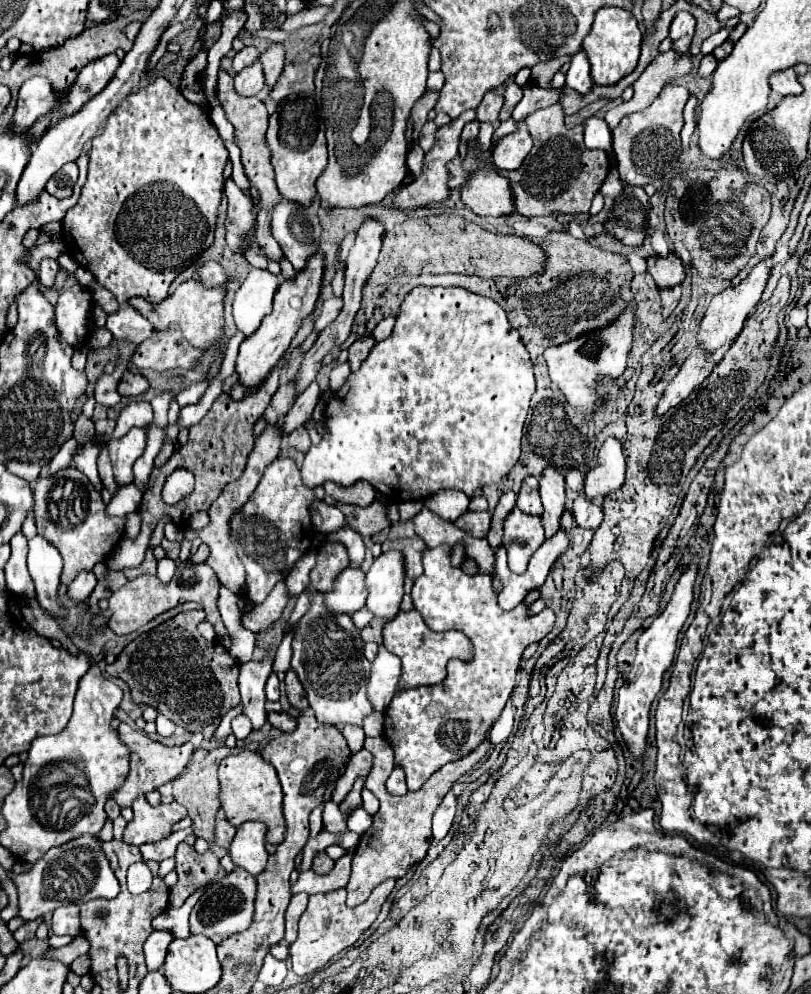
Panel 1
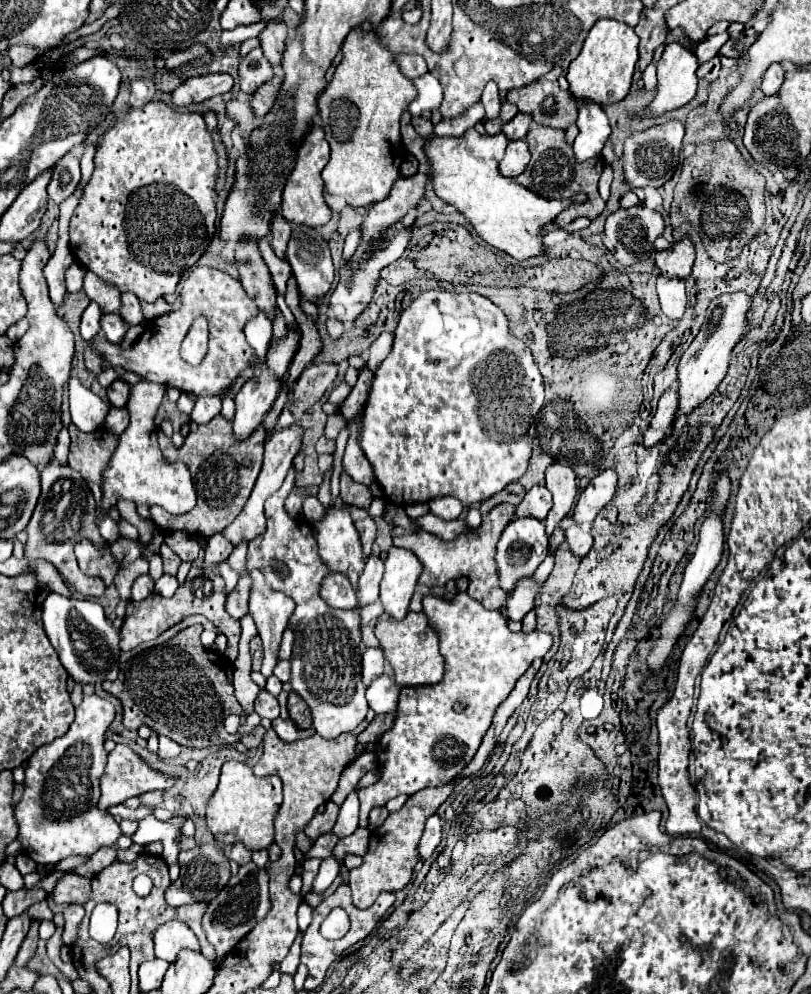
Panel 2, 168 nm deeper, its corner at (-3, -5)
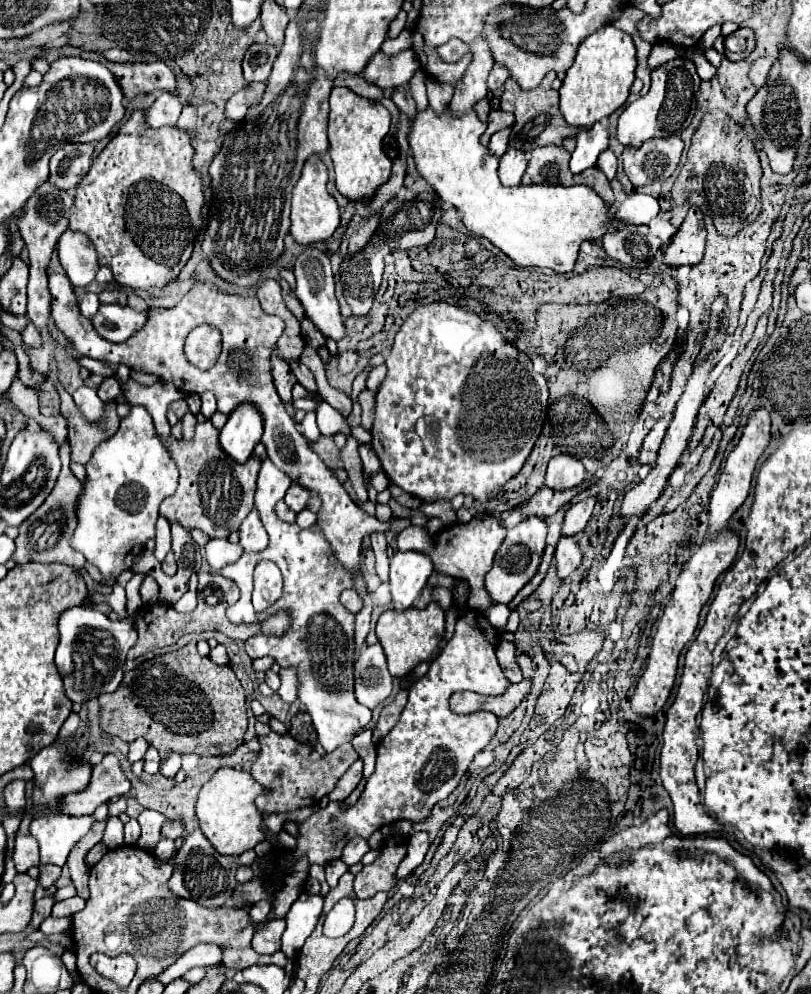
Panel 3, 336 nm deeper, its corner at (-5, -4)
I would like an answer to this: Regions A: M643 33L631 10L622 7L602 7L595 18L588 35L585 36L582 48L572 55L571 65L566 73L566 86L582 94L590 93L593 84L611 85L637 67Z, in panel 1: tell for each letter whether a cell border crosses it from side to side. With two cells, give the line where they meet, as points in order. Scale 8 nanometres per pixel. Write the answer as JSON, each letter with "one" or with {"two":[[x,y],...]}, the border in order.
{"A":{"two":[[583,48],[590,64],[590,76],[593,83]]}}

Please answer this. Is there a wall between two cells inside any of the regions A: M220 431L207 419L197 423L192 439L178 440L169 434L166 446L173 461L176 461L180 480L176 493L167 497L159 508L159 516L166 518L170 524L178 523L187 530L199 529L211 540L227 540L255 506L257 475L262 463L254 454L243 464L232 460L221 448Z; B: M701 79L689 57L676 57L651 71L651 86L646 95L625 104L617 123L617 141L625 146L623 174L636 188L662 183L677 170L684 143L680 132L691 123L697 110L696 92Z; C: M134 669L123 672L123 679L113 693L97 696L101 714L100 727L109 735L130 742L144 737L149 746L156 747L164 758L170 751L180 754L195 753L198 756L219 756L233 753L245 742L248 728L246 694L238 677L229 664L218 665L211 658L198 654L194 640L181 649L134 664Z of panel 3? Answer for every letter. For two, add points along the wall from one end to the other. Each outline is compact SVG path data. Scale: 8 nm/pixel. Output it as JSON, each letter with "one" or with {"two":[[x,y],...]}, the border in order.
{"A":"one","B":{"two":[[678,134],[653,136],[645,140],[638,147],[625,147]]},"C":"one"}

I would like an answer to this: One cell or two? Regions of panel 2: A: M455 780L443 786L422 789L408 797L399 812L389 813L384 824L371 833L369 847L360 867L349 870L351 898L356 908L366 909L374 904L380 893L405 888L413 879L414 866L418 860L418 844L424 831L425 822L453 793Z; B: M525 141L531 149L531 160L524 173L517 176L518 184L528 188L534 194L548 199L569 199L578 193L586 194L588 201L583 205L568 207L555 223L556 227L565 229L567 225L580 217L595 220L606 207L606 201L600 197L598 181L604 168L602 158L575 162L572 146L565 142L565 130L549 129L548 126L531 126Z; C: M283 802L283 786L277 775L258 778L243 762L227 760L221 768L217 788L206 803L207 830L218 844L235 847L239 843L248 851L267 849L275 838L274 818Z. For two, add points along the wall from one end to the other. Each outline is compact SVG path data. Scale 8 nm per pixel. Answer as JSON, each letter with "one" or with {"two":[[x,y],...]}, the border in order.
{"A":"one","B":"one","C":"one"}

